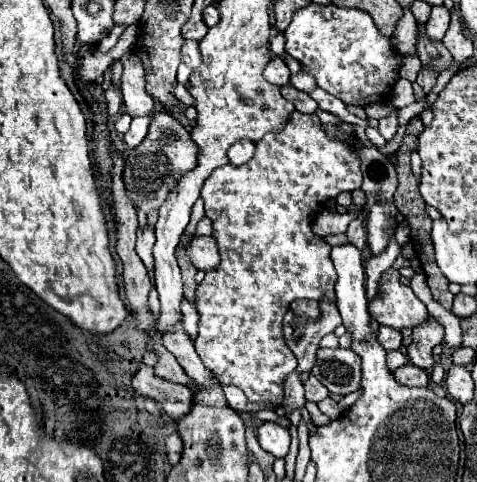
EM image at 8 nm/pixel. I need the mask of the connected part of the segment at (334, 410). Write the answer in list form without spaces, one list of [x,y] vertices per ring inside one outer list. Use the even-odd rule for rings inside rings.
[[[326,398],[326,400],[318,402],[318,408],[320,408],[328,418],[332,418],[332,420],[340,416],[340,408],[338,408],[336,400],[332,400],[332,398]]]

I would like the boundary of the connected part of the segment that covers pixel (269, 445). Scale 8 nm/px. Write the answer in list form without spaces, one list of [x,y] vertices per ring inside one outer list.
[[[264,422],[258,428],[258,444],[274,458],[284,458],[290,446],[290,432],[274,422]]]

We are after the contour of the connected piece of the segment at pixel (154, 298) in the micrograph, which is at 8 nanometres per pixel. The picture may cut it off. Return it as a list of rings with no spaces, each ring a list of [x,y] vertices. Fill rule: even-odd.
[[[153,286],[149,293],[149,303],[148,303],[149,310],[152,310],[152,314],[154,316],[154,323],[153,328],[157,330],[157,322],[160,316],[160,302],[158,298],[158,293],[156,287]]]

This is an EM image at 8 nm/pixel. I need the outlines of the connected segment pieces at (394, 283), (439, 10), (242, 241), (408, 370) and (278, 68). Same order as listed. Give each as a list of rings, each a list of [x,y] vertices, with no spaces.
[[[388,268],[378,282],[378,292],[374,300],[368,302],[370,316],[380,326],[390,328],[414,328],[428,318],[426,306],[414,296],[410,286],[400,284],[400,274],[396,268]]]
[[[434,6],[426,25],[426,32],[432,40],[442,40],[450,25],[450,13],[445,6]]]
[[[298,110],[290,114],[288,124],[280,132],[268,132],[256,142],[256,152],[246,164],[226,164],[208,176],[202,188],[202,198],[206,218],[212,220],[212,238],[218,244],[220,264],[214,272],[206,272],[204,282],[196,288],[194,304],[200,320],[194,346],[204,366],[220,384],[238,386],[250,402],[272,403],[276,407],[283,405],[284,376],[288,376],[296,364],[283,336],[283,317],[290,302],[298,298],[336,302],[336,272],[330,260],[330,246],[316,236],[310,226],[330,198],[360,186],[360,160],[350,144],[330,140],[326,132],[322,132],[316,114],[300,114]]]
[[[404,364],[398,370],[394,370],[394,376],[400,384],[404,386],[428,386],[430,376],[426,370],[414,366],[414,364]]]
[[[272,56],[272,60],[264,68],[264,78],[274,86],[286,86],[290,82],[290,70],[280,56]]]

